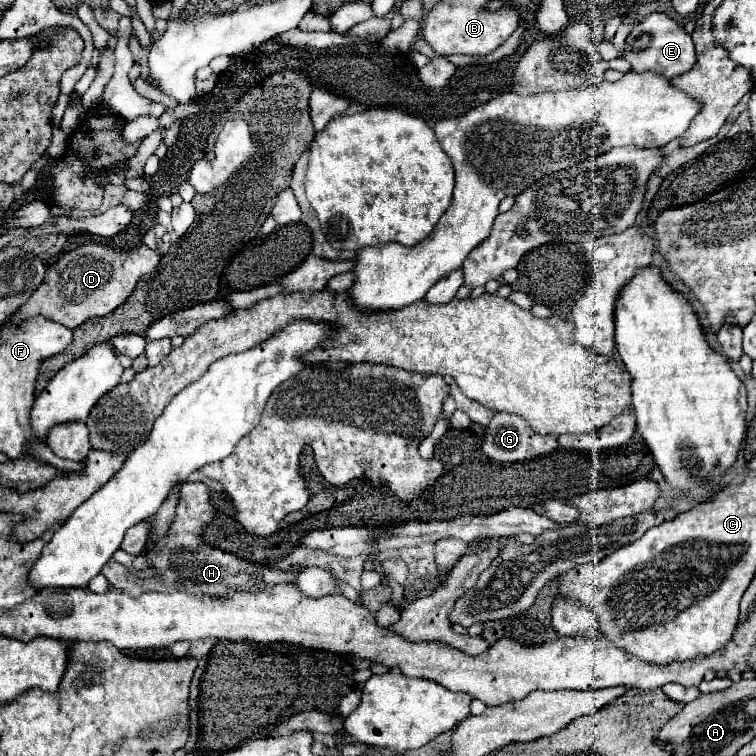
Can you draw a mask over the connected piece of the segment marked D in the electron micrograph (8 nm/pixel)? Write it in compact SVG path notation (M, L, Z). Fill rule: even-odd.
M89 243L65 253L55 265L47 269L43 283L29 297L29 301L15 313L13 319L7 319L7 327L21 325L23 319L43 315L67 329L75 329L91 317L99 317L115 311L135 289L135 283L141 275L153 271L159 263L159 255L147 245L135 247L133 251L115 251L97 243Z

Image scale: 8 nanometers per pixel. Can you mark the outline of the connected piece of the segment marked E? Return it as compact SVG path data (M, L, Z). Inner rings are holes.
M651 13L639 25L635 25L635 29L629 33L625 41L623 57L631 63L631 71L635 73L653 71L657 75L665 75L665 79L673 79L687 73L691 67L695 67L695 61L697 61L691 35L685 33L683 27L677 25L665 13ZM647 41L649 41L649 47L647 47Z

